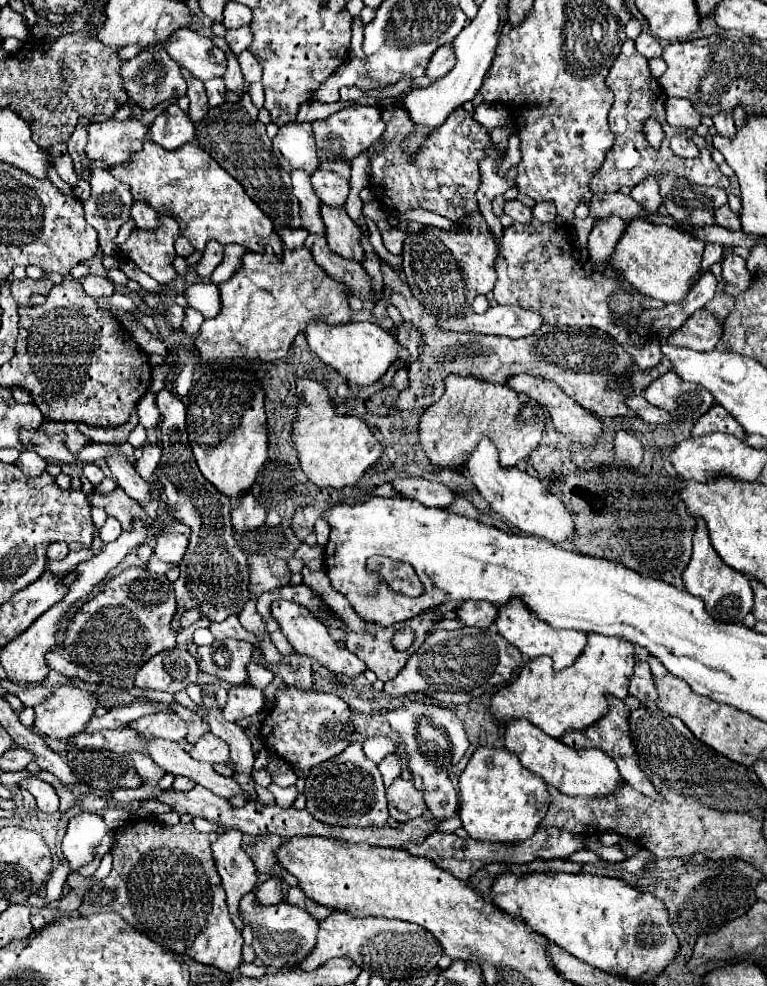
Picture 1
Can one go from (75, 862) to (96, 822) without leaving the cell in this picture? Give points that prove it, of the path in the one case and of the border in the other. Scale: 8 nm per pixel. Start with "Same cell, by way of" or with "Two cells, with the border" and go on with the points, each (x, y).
Same cell, by way of (82, 842)

